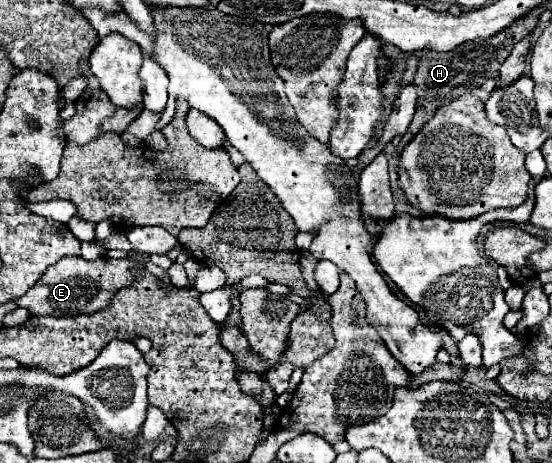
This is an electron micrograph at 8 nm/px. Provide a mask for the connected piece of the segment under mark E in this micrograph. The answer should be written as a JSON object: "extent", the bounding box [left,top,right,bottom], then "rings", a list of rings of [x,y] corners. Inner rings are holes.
{"extent":[17,256,137,316],"rings":[[[65,256],[57,264],[49,266],[37,284],[27,290],[23,298],[17,300],[19,306],[29,308],[33,316],[77,316],[93,314],[107,308],[113,300],[113,294],[121,288],[127,288],[135,282],[133,268],[137,266],[135,258],[115,260],[115,258],[97,258],[93,262],[81,256]]]}

